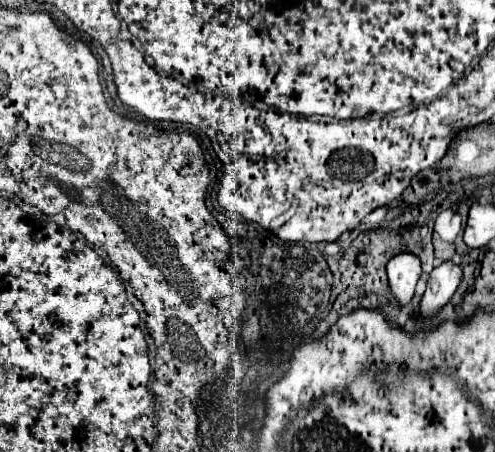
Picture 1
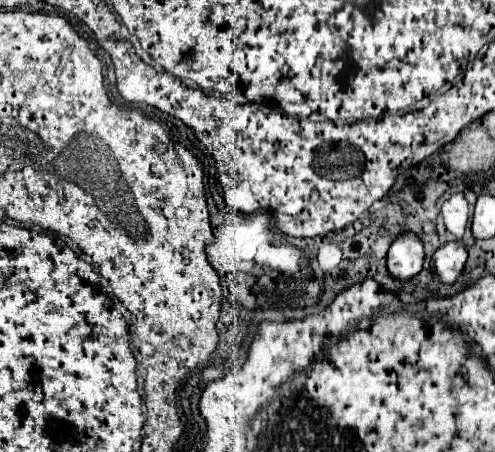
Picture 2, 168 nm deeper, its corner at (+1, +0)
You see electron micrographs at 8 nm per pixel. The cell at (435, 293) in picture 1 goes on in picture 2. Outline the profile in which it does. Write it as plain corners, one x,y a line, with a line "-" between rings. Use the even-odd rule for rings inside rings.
460,240
440,246
434,252
434,274
436,274
436,280
444,282
444,284
456,282
456,278
460,276
464,264
466,264
466,258
468,258
466,246

